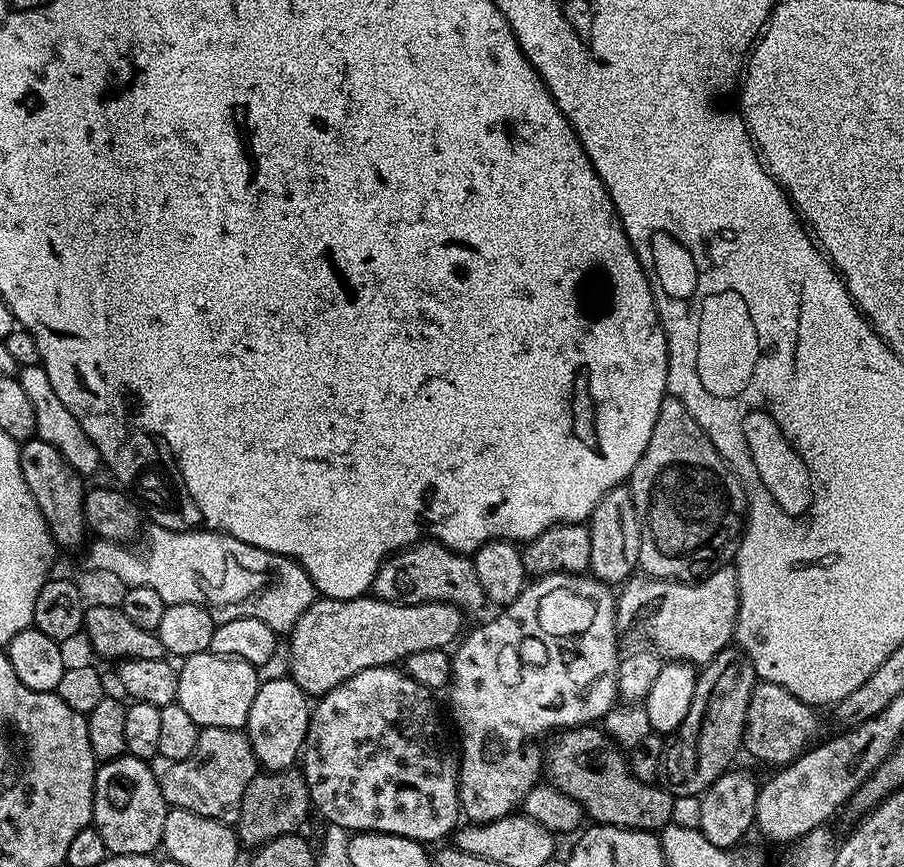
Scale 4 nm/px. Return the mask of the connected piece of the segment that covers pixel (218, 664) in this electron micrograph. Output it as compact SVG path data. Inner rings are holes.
M211 650L183 657L176 677L178 690L176 703L194 718L201 728L243 729L248 722L250 706L262 683L257 665L239 660L233 656L219 656Z

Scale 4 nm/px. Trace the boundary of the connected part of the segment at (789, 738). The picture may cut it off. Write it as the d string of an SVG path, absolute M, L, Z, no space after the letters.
M757 683L748 707L743 751L757 756L766 764L783 766L792 763L817 739L816 716L812 712L815 712L813 705L804 704L798 698L794 698L790 690L777 684Z

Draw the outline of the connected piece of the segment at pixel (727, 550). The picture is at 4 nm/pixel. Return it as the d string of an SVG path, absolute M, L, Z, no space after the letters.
M670 394L665 395L658 410L654 434L650 434L650 442L646 442L646 450L642 458L638 458L638 466L634 466L630 487L640 527L638 568L645 577L695 582L735 561L740 540L744 537L748 497L744 494L739 478L720 457L720 452L710 442L702 426L694 422L690 410L686 410L684 403Z

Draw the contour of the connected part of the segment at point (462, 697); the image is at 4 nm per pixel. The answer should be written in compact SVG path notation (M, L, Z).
M555 572L549 576L539 577L535 582L529 583L524 593L513 604L501 607L500 612L493 620L480 624L472 633L469 631L455 645L450 656L452 675L450 680L450 693L452 692L452 716L460 727L460 748L458 759L460 761L460 811L469 821L483 822L497 820L503 816L513 815L523 805L528 791L533 788L542 776L542 748L536 745L536 736L543 732L555 733L566 728L579 728L591 725L593 722L603 721L607 712L618 704L620 679L618 666L622 649L616 641L618 629L616 627L616 601L617 593L609 585L597 580L591 574L573 574L571 572Z

